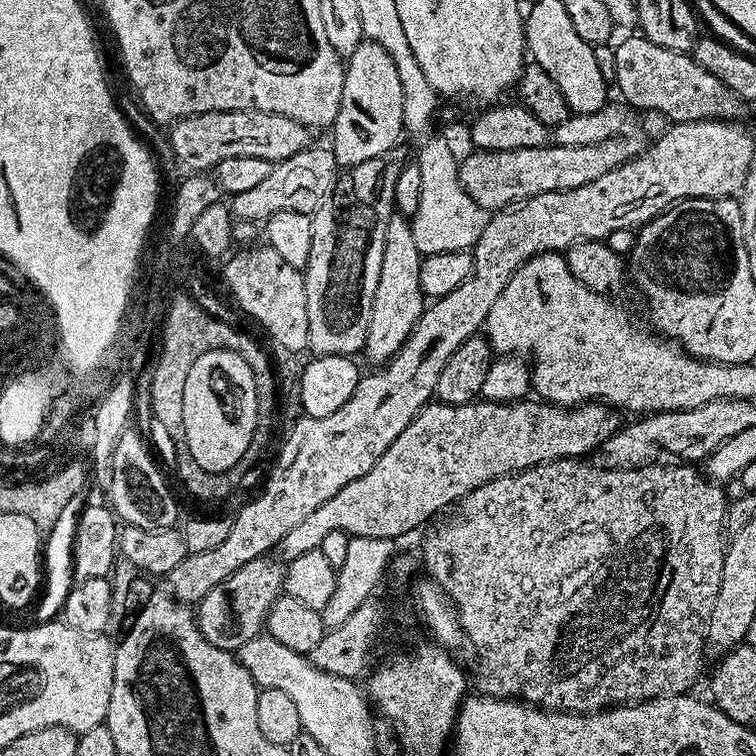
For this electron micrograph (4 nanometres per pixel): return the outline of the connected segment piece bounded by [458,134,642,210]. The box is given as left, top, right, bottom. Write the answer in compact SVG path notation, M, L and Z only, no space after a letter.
M639 135L619 136L594 146L562 146L553 143L542 148L519 148L518 150L472 150L468 157L459 161L460 181L474 198L474 202L485 210L503 210L547 192L565 192L610 174L619 164L633 160L642 151Z

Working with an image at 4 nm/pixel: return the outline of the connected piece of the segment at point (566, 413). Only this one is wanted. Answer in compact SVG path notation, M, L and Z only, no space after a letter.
M525 398L515 404L490 404L473 402L454 406L429 402L412 419L410 426L390 442L386 454L374 462L374 466L362 478L354 478L334 498L326 498L318 510L313 510L298 526L292 527L281 538L278 545L279 559L290 562L310 550L319 548L326 534L342 530L350 536L362 538L386 538L395 541L396 536L404 536L424 524L435 512L443 513L449 506L455 505L464 495L478 486L490 482L499 476L510 476L539 464L549 464L551 460L575 460L587 457L587 452L603 449L608 441L622 426L621 413L617 409L599 402L561 406L541 402L536 398Z

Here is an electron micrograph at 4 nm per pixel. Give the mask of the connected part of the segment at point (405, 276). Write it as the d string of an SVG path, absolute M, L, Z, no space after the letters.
M394 212L387 223L386 244L383 247L382 274L378 274L378 290L374 290L374 302L370 310L370 322L366 326L363 355L373 360L373 365L383 366L414 330L418 318L425 310L426 297L420 289L422 254L414 242L411 221Z

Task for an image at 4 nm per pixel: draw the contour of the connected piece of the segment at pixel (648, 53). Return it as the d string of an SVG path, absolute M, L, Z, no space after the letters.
M635 34L629 40L622 41L621 44L617 43L615 50L618 74L614 84L615 87L620 87L620 92L624 95L621 96L623 103L633 109L645 108L648 112L661 112L662 115L669 116L669 121L682 124L695 120L736 122L741 119L740 115L746 108L745 101L741 100L739 96L735 96L726 86L722 86L722 82L718 82L718 78L714 78L714 74L710 74L710 70L702 70L702 66L698 66L696 59L689 53L663 49L662 46L651 44L640 34Z

